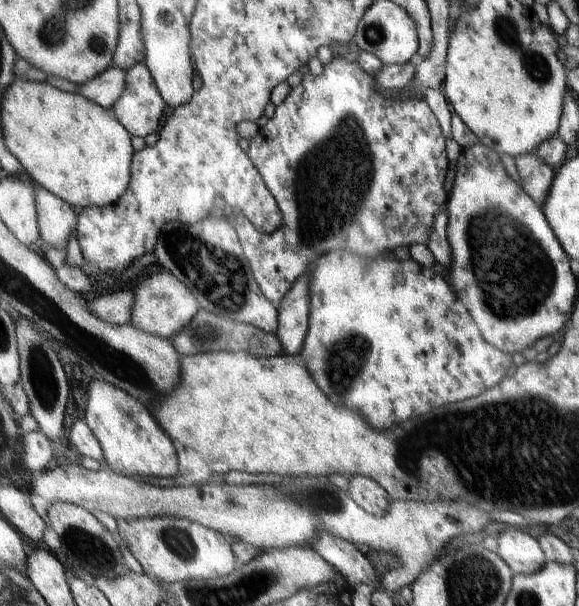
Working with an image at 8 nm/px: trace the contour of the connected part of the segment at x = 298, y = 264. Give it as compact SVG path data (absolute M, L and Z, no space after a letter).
M334 57L322 67L323 73L320 76L314 76L312 73L304 74L300 84L291 88L286 100L275 106L273 119L267 119L267 123L261 129L258 129L258 134L252 140L249 140L248 158L260 173L266 188L276 200L276 204L282 212L282 226L278 230L274 230L272 234L260 233L254 228L250 220L236 213L234 230L238 233L242 252L244 252L246 262L250 264L254 280L258 283L264 296L270 301L270 304L276 308L278 308L285 294L292 288L292 285L308 272L315 259L327 252L344 249L346 252L356 254L356 256L378 258L385 252L394 252L397 247L407 246L410 249L417 244L428 244L434 218L440 214L440 210L446 210L446 204L448 204L449 194L444 190L449 165L444 144L445 136L436 115L430 110L428 104L414 96L408 96L400 102L386 98L384 93L377 89L375 78L366 74L360 68L358 60L349 62L344 58Z

